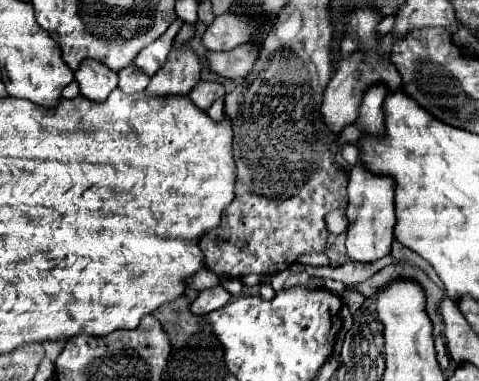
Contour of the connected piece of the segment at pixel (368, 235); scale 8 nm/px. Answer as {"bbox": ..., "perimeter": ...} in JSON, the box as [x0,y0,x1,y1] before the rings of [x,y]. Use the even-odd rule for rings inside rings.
{"bbox":[347,163,395,263],"perimeter":[[[357,163],[349,171],[349,229],[347,229],[347,257],[355,263],[373,263],[391,253],[395,209],[393,209],[393,181],[391,177],[371,175],[363,163]]]}

